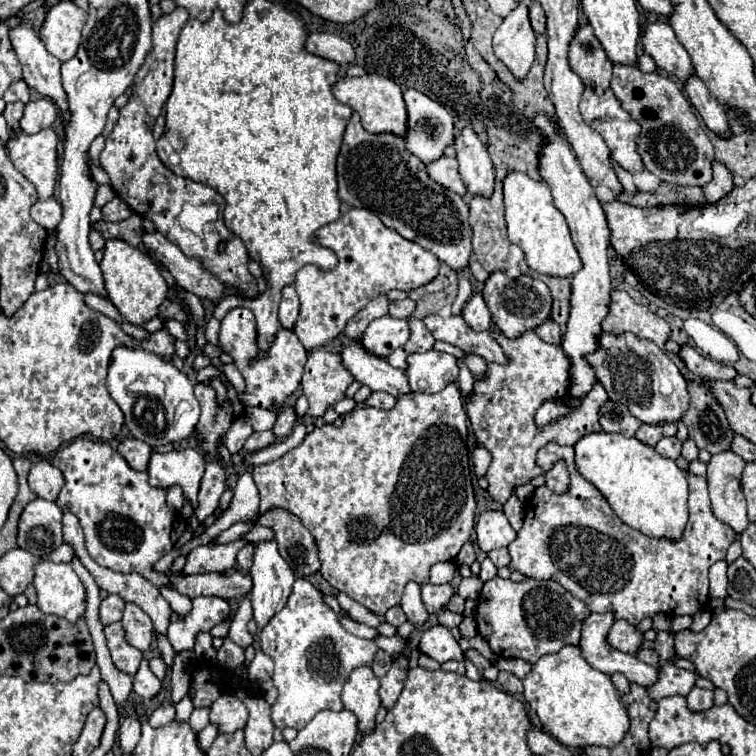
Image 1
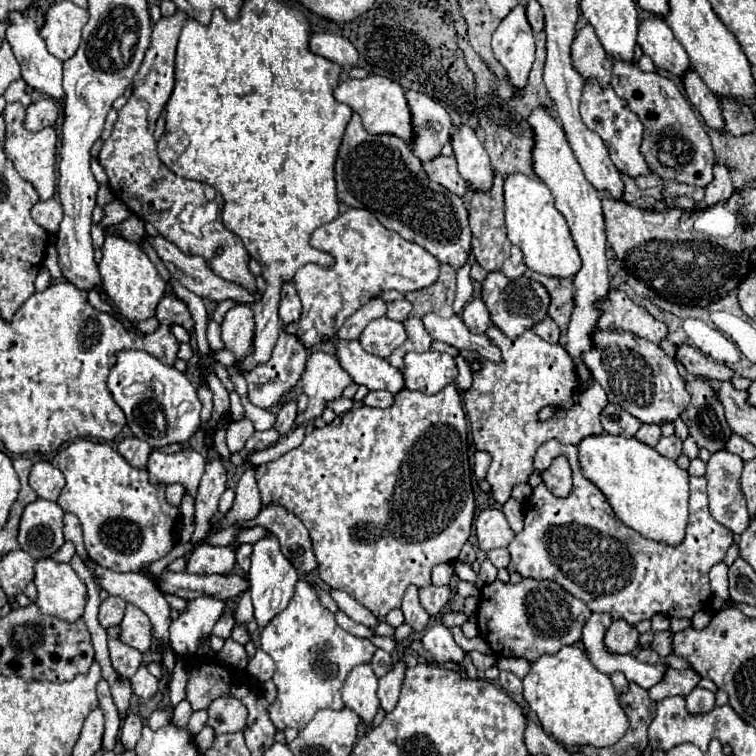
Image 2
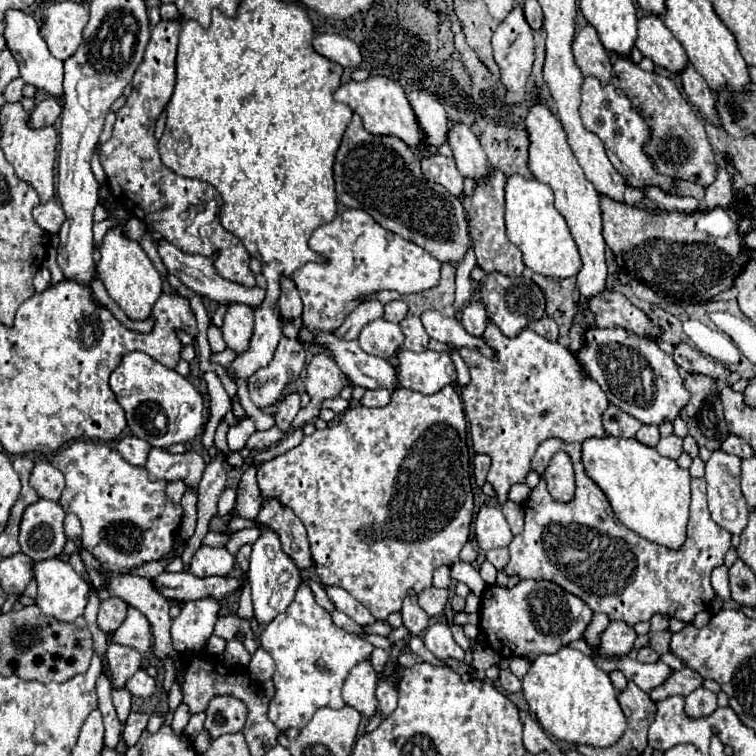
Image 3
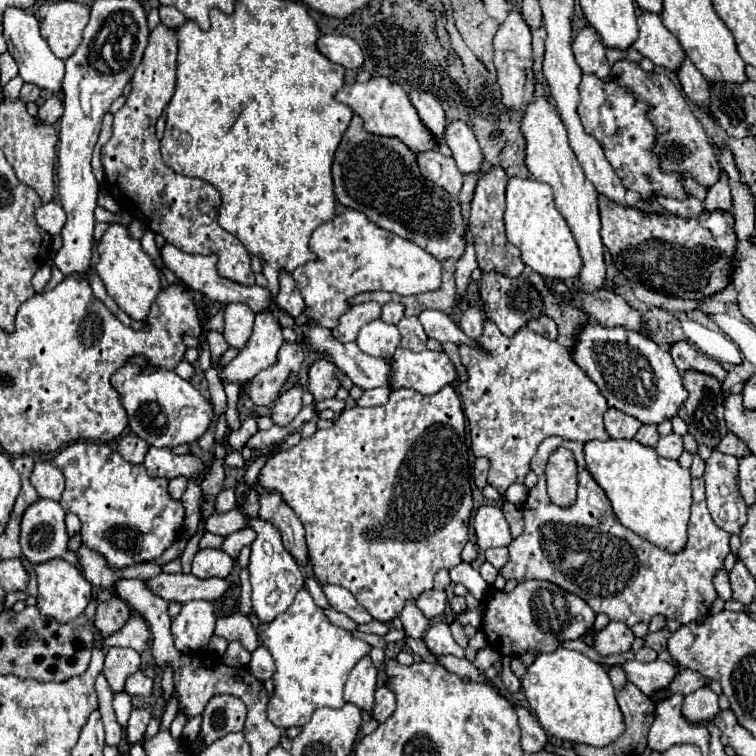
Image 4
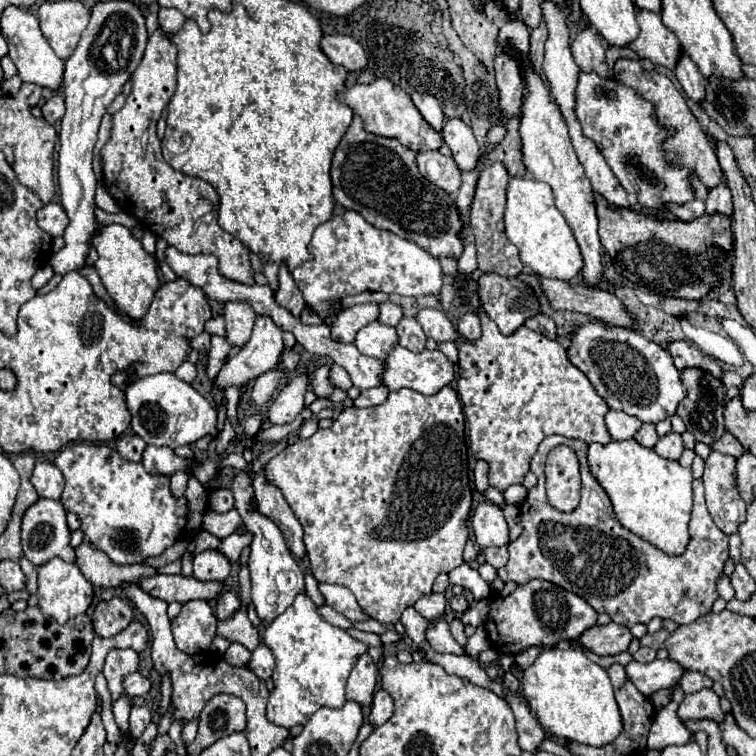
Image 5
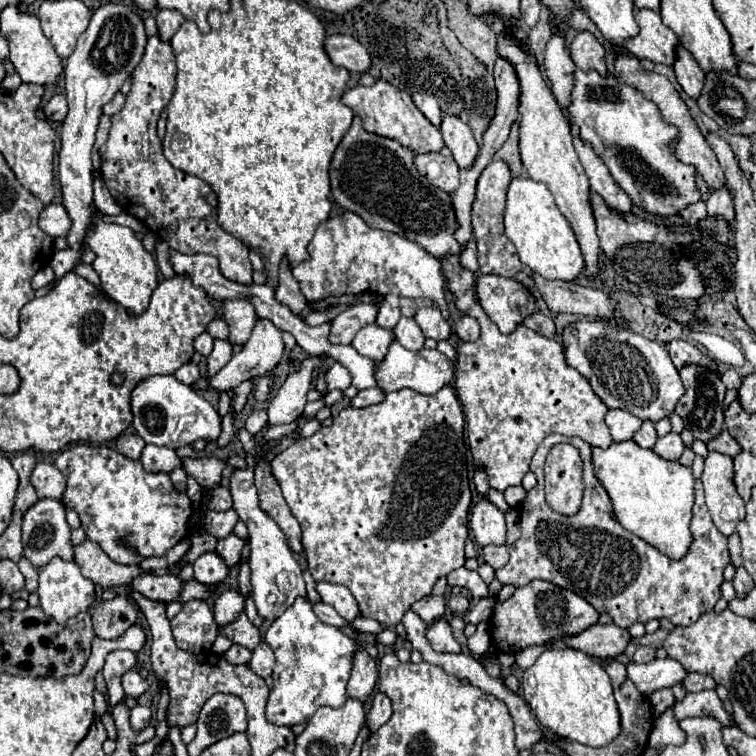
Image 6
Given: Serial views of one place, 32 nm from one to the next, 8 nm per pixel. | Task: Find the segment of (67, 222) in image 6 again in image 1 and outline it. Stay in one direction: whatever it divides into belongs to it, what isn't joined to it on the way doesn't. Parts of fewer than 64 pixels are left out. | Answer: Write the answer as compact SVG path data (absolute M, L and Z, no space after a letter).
M48 198L48 200L38 200L32 208L30 208L30 216L34 218L34 222L38 222L42 228L46 228L48 232L54 232L62 220L62 206L56 198Z

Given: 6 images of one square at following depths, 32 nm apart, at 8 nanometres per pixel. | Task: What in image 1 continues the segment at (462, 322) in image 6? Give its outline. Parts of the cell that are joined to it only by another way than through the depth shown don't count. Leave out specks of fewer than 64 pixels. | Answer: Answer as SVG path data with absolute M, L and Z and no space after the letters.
M474 294L474 296L466 302L466 306L464 306L464 310L462 310L462 318L464 318L466 324L468 324L472 330L476 330L476 332L488 330L488 328L492 326L492 322L490 322L490 312L488 312L488 308L486 308L486 302L484 302L482 294Z

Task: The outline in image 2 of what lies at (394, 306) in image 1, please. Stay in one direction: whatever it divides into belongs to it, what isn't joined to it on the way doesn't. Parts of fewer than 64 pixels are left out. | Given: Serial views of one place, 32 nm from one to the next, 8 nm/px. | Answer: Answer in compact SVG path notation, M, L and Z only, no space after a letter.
M400 300L400 302L390 302L388 304L388 312L386 312L386 316L390 318L390 320L406 320L408 318L408 314L410 314L410 308L412 308L412 304L410 302L406 302L406 300Z

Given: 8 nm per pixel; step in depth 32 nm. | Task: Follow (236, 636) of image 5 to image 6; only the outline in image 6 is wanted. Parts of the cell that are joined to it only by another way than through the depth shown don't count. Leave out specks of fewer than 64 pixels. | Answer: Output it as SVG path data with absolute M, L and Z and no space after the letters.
M240 614L238 620L234 620L232 624L220 628L220 632L224 636L228 636L234 644L240 644L240 646L244 646L248 650L254 650L258 646L258 642L262 640L260 630L254 624L250 624L250 620L244 614Z

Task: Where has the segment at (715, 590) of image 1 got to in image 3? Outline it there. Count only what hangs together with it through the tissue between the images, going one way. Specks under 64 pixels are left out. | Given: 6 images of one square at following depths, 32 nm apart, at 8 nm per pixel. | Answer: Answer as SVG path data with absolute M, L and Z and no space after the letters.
M720 566L712 572L712 588L722 600L730 600L730 586L728 586L728 568Z

